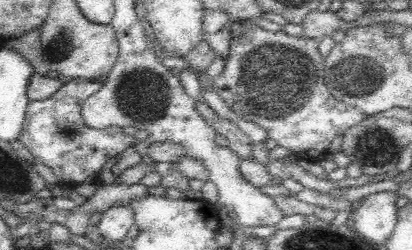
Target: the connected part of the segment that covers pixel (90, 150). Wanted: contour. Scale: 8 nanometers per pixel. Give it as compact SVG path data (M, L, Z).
M71 80L51 97L43 101L30 101L26 107L26 122L20 140L33 154L35 162L47 165L62 182L72 186L97 176L107 159L123 153L133 143L133 136L126 135L121 128L93 129L85 123L82 116L83 102L97 93L101 85L101 80Z

